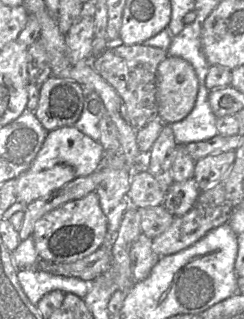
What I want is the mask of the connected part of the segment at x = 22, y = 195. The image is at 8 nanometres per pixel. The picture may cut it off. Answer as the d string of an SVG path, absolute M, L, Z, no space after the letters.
M75 126L61 127L48 132L30 167L16 178L17 202L29 205L79 177L92 174L104 163L104 156L102 145Z

